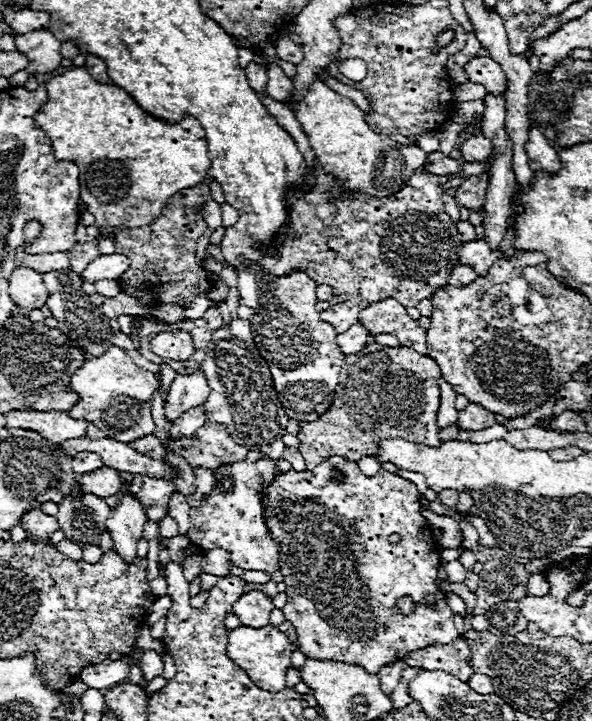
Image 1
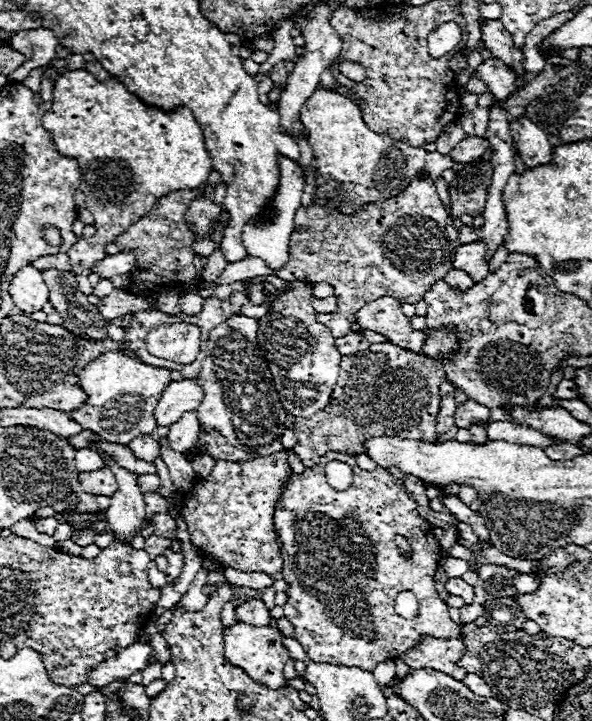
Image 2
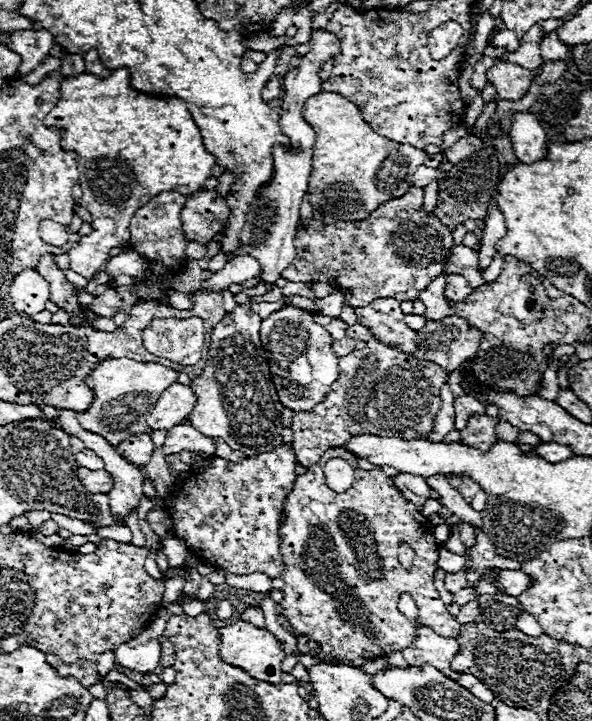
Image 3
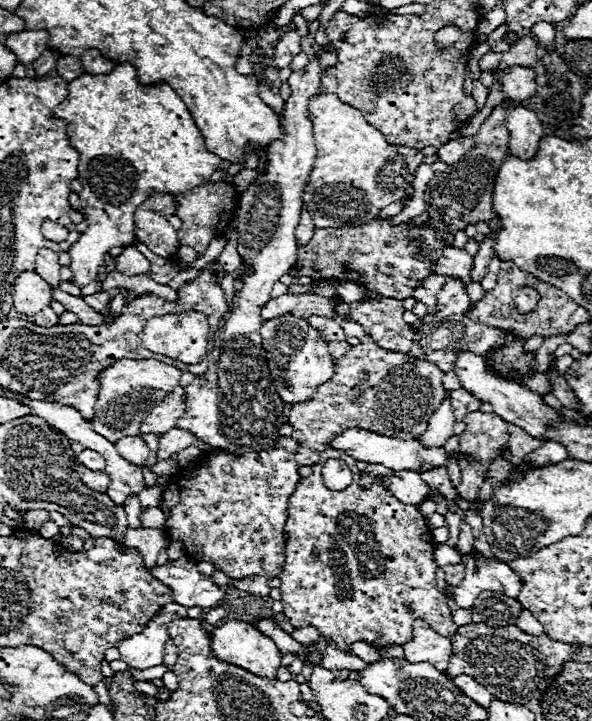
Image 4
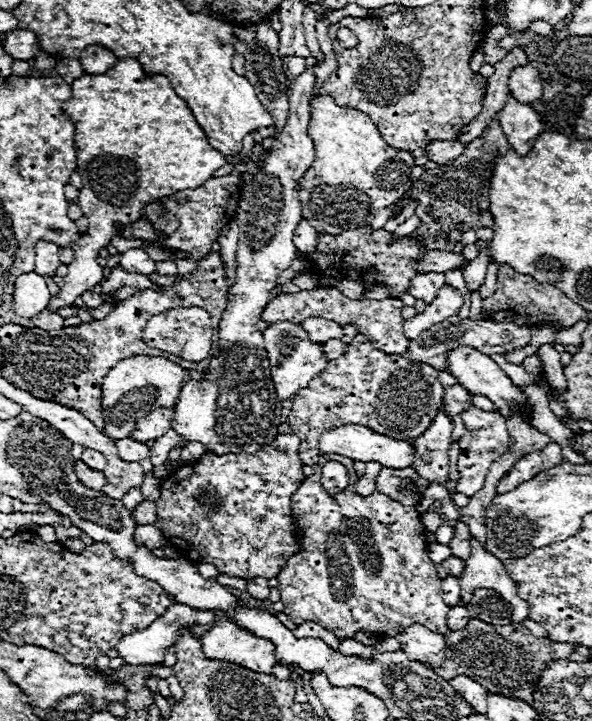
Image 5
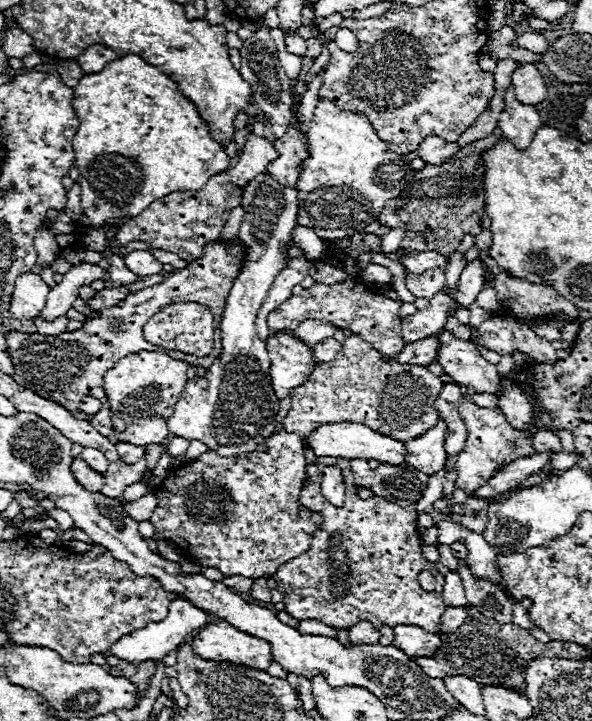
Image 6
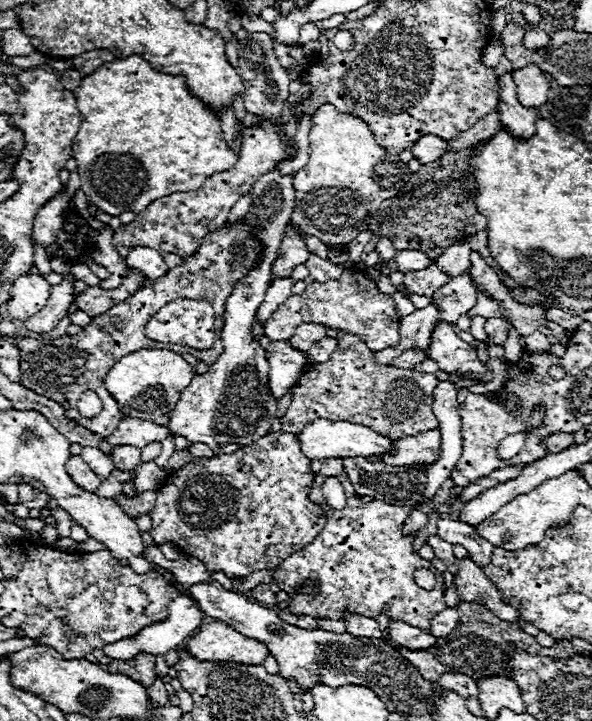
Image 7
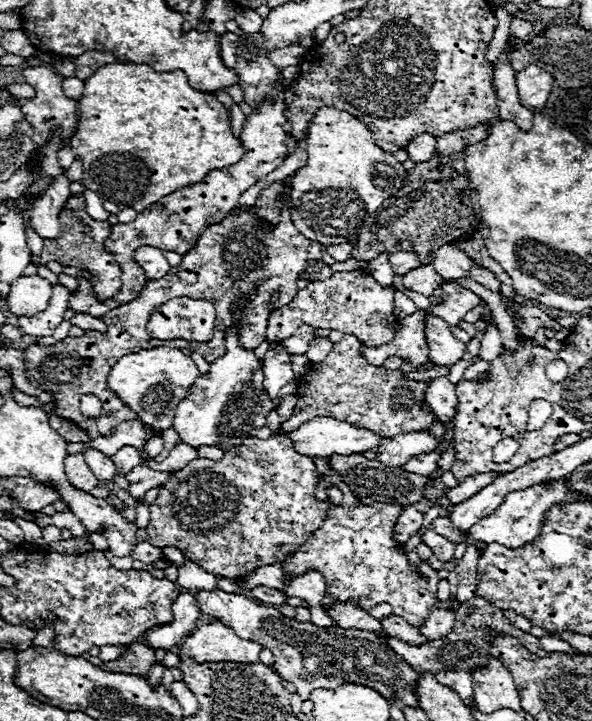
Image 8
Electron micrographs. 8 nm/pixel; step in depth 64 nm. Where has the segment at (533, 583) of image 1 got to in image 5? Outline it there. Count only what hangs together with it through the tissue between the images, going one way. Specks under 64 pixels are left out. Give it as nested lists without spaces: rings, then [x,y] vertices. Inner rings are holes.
[[[472,538],[470,544],[472,544],[472,552],[470,552],[470,558],[466,560],[464,574],[460,580],[464,602],[470,602],[470,594],[476,588],[494,588],[498,594],[504,596],[506,602],[514,606],[514,612],[516,612],[514,622],[526,620],[528,604],[522,602],[522,598],[518,598],[516,586],[512,578],[506,574],[502,562],[492,552],[488,552],[486,546],[476,538]]]

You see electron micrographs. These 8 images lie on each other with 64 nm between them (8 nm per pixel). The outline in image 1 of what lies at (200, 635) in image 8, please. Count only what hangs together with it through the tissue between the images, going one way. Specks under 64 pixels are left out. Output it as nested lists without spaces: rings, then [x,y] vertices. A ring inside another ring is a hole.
[[[238,626],[234,630],[228,630],[228,648],[226,648],[228,658],[238,664],[240,668],[250,674],[250,680],[256,686],[262,686],[262,690],[282,690],[286,688],[284,676],[286,670],[290,668],[290,656],[292,656],[292,644],[288,636],[274,626],[266,628],[252,628],[252,626]]]

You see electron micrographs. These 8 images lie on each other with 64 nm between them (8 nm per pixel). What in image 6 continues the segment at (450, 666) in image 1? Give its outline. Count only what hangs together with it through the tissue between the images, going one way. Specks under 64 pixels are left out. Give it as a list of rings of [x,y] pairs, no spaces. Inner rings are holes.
[[[394,626],[394,646],[410,654],[434,654],[440,646],[440,636],[422,630],[420,626]]]

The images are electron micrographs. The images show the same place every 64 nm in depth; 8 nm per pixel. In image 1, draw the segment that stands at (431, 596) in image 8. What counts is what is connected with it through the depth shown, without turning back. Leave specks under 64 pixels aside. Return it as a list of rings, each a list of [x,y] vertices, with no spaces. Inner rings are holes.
[[[334,456],[318,464],[314,470],[290,470],[278,474],[274,486],[266,490],[266,524],[272,538],[278,542],[282,554],[280,572],[288,586],[288,604],[282,612],[296,628],[298,648],[304,656],[356,664],[370,670],[370,674],[376,674],[378,668],[402,660],[410,650],[420,650],[430,642],[452,642],[460,636],[452,622],[452,610],[446,604],[446,596],[436,584],[440,550],[428,520],[420,514],[420,492],[410,480],[390,474],[384,468],[380,468],[376,476],[366,476],[356,462],[344,456]],[[334,466],[346,472],[344,484],[330,480],[330,470]],[[392,534],[400,536],[398,544],[388,542]],[[406,594],[412,596],[416,604],[410,616],[402,616],[396,610],[396,600]],[[426,594],[436,598],[434,608],[422,602]]]

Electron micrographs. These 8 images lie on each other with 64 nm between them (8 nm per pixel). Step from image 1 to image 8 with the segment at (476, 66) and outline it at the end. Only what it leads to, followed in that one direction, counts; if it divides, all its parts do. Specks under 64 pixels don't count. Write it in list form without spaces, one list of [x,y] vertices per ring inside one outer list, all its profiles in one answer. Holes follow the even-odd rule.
[[[530,64],[528,68],[516,72],[516,86],[520,92],[520,102],[526,108],[542,108],[552,92],[554,78],[540,66]]]

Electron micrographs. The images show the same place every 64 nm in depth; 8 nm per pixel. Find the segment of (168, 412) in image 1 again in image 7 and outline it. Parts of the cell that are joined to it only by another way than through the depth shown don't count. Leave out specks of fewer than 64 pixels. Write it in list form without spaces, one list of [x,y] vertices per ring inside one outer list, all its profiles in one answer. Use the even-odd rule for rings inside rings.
[[[126,418],[118,424],[118,428],[110,436],[102,438],[100,448],[106,454],[112,454],[116,446],[124,446],[124,444],[144,448],[150,442],[162,442],[168,434],[170,432],[166,426],[154,426],[154,422],[142,422],[138,418]]]

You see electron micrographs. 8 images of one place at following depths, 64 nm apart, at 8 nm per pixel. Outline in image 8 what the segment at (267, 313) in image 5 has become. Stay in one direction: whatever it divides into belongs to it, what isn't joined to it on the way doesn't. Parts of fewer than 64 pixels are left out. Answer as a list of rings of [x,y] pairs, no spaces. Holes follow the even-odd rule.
[[[362,270],[356,272],[336,272],[328,280],[310,282],[306,288],[298,290],[294,302],[274,310],[266,330],[268,342],[280,342],[290,338],[300,326],[340,330],[344,334],[356,336],[366,346],[382,346],[394,340],[398,318],[394,316],[394,286],[380,286],[372,276]]]

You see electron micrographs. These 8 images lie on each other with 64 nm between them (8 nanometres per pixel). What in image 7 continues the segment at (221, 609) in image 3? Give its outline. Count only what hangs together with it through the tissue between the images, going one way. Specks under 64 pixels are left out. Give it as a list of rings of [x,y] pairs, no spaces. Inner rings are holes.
[[[180,596],[180,598],[174,598],[168,606],[168,620],[166,622],[158,622],[154,626],[148,626],[146,630],[142,630],[142,634],[136,634],[134,638],[128,638],[126,642],[114,642],[110,646],[104,646],[102,652],[112,658],[112,660],[122,660],[122,658],[134,658],[134,654],[138,652],[148,652],[148,654],[166,654],[168,650],[172,648],[178,648],[180,644],[184,644],[184,640],[188,636],[192,636],[192,632],[196,628],[200,628],[202,624],[202,618],[204,618],[204,612],[196,606],[194,598],[190,596]]]

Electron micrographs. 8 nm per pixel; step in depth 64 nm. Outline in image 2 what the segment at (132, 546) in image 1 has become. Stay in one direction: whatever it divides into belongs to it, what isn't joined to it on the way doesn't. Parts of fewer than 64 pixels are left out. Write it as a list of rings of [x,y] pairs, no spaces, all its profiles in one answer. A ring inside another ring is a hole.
[[[102,454],[104,464],[114,472],[118,490],[110,496],[110,508],[106,512],[106,522],[114,528],[120,540],[130,542],[130,538],[140,530],[140,522],[146,516],[144,496],[138,486],[138,474],[116,464],[114,458]]]

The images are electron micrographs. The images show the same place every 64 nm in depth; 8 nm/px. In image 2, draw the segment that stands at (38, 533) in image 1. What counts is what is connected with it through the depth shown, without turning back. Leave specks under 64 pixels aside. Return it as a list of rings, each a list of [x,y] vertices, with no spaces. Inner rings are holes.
[[[44,518],[44,520],[36,520],[34,526],[36,526],[38,532],[52,536],[56,532],[56,528],[58,528],[58,520],[56,518]]]

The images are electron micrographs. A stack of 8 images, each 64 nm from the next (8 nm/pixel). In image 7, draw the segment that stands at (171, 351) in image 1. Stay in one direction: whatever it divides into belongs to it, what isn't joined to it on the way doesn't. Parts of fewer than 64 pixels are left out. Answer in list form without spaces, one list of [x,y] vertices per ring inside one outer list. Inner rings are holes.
[[[176,299],[168,302],[162,310],[158,310],[150,322],[146,324],[146,336],[154,342],[166,342],[166,344],[184,344],[190,348],[210,348],[216,340],[216,326],[214,326],[214,310],[208,302],[202,300]]]

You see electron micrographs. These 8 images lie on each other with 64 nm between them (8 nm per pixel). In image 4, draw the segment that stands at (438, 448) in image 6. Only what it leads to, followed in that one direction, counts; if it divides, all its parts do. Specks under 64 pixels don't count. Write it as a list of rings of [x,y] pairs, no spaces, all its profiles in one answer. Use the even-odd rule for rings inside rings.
[[[446,394],[442,406],[432,414],[428,430],[422,436],[418,436],[418,440],[426,448],[442,448],[446,444],[446,440],[450,436],[454,436],[452,428],[454,428],[454,414],[452,414],[452,406],[450,406],[448,394]],[[446,466],[420,472],[420,476],[422,476],[424,482],[428,482],[430,488],[438,490],[438,492],[448,500],[448,506],[450,506],[450,508],[458,508],[456,500],[458,500],[460,496],[458,496],[458,490],[452,486],[452,482],[450,482],[450,478],[448,478],[448,468],[446,468]]]

